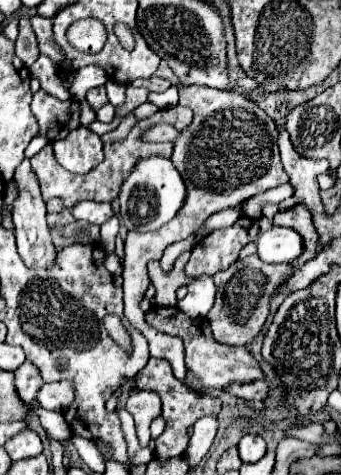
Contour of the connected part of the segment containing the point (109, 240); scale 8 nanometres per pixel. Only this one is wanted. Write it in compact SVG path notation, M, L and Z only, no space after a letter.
M116 215L100 226L100 241L105 245L105 251L108 254L115 250L115 239L119 233L119 228L120 219Z

